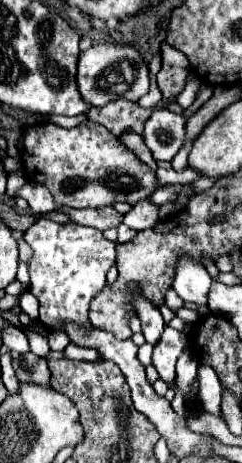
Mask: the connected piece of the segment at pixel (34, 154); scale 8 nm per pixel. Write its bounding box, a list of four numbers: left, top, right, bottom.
[23,122,163,208]

